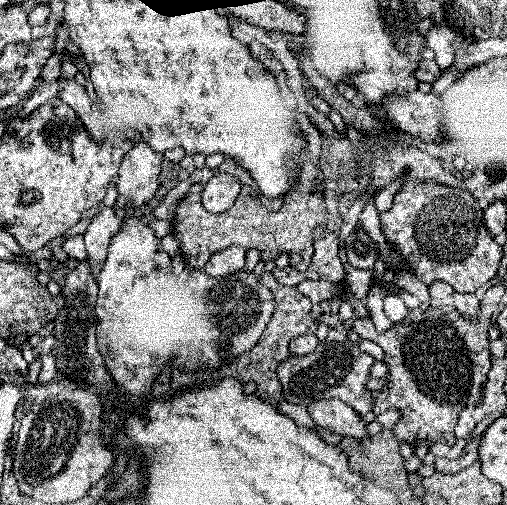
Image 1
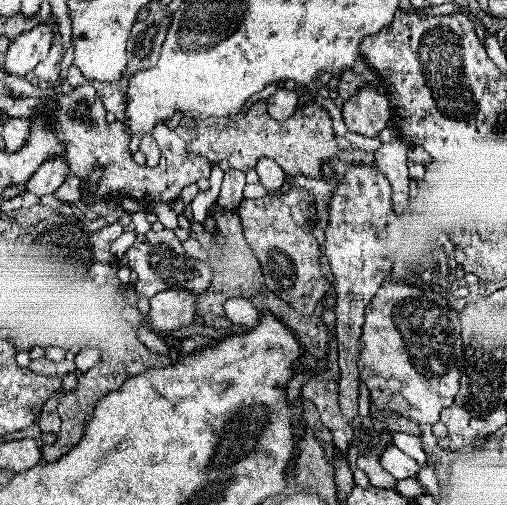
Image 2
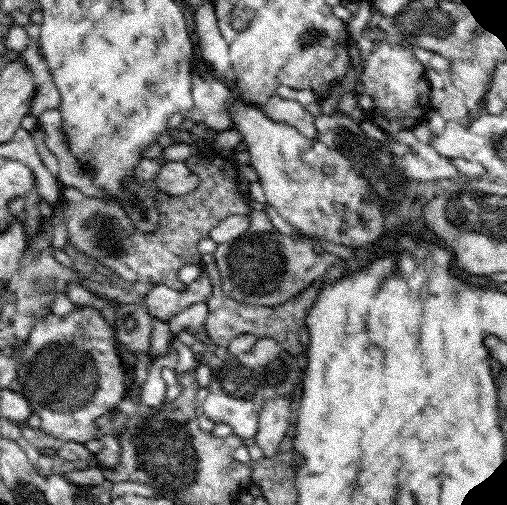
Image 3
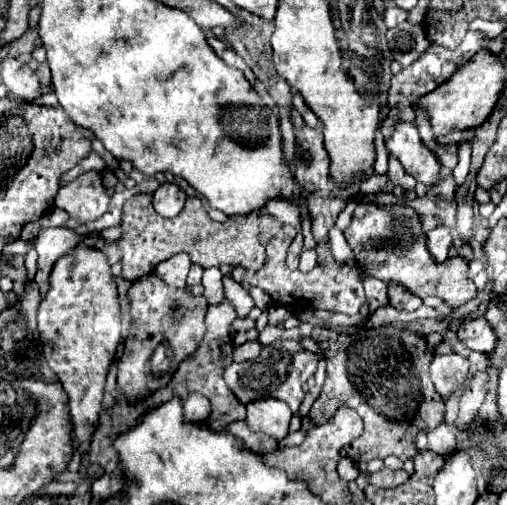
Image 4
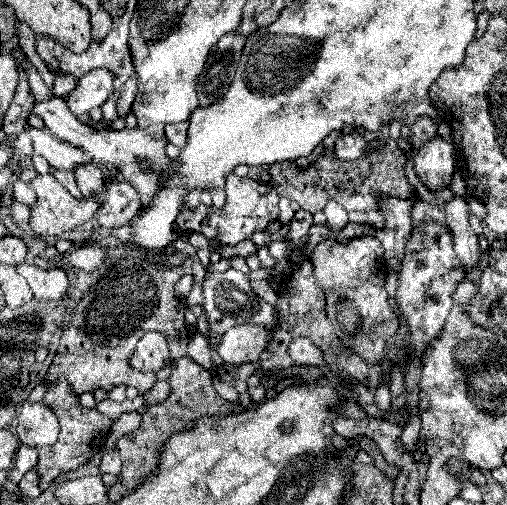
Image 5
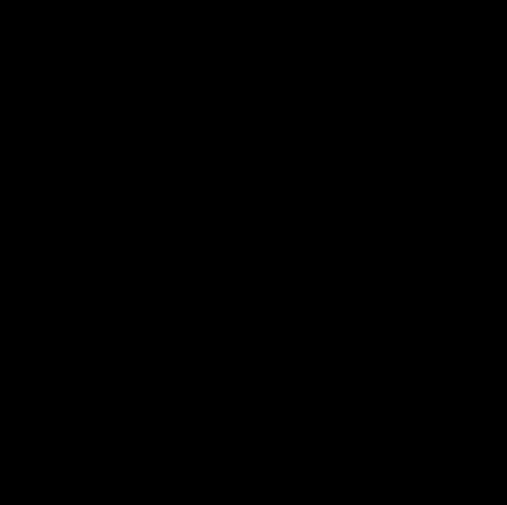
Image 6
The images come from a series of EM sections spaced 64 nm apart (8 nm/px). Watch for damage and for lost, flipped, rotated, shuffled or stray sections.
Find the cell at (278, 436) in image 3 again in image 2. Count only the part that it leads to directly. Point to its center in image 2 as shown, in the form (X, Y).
(171, 309)

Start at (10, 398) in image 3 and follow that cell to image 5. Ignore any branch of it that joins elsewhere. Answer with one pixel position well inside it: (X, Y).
(90, 179)

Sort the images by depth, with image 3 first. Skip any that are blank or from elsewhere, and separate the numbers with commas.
3, 1, 4, 2, 5

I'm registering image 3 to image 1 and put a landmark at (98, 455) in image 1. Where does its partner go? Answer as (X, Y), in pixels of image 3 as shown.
(460, 259)

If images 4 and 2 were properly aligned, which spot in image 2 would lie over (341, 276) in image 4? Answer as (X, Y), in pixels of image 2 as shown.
(104, 166)

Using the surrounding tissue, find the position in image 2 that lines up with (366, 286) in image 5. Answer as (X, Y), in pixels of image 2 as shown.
(300, 244)

